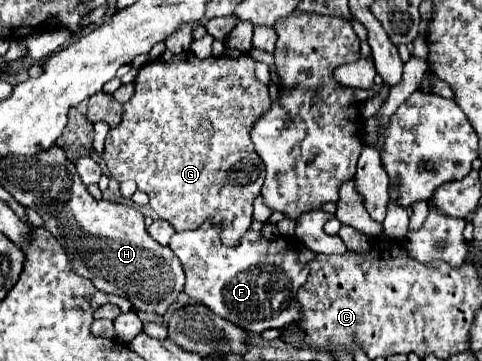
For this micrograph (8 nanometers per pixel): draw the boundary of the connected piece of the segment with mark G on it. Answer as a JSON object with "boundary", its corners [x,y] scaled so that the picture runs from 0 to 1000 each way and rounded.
{"boundary":[[[342,144],[330,166],[322,172],[305,172],[280,227],[280,260],[276,271],[255,288],[255,332],[243,355],[226,360],[222,382],[218,382],[218,427],[214,427],[214,443],[230,476],[230,488],[243,499],[243,504],[259,504],[259,499],[280,499],[284,504],[284,521],[297,526],[305,543],[309,543],[309,571],[330,593],[334,609],[346,609],[367,643],[380,643],[380,637],[405,637],[413,632],[425,609],[438,609],[438,615],[454,615],[463,620],[463,670],[467,676],[492,676],[496,659],[508,648],[508,637],[521,626],[521,604],[525,604],[525,554],[537,543],[541,532],[541,515],[546,515],[546,493],[550,493],[550,460],[546,460],[546,443],[537,438],[537,427],[529,421],[525,410],[525,393],[517,382],[517,360],[521,349],[529,343],[529,332],[550,310],[558,305],[562,294],[562,271],[558,271],[558,255],[554,255],[554,238],[541,233],[533,216],[529,216],[529,172],[517,150],[504,150],[496,161],[475,161],[475,155],[438,155],[438,161],[409,161],[400,144],[376,144],[376,150],[355,150],[355,144]]]}

